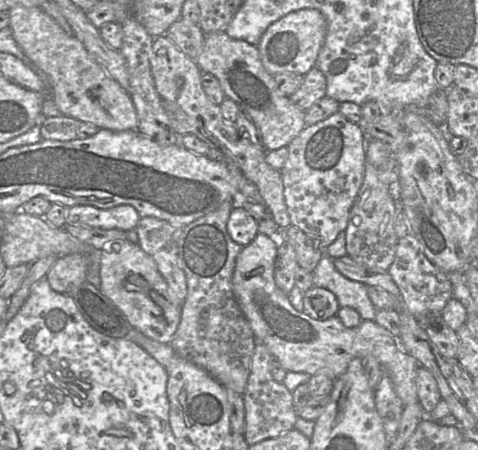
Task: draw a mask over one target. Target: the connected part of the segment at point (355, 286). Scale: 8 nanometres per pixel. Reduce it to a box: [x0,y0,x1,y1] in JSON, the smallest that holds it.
[313,253,377,320]

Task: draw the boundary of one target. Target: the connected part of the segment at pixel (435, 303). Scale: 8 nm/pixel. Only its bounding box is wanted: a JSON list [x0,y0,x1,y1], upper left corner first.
[388,234,453,318]

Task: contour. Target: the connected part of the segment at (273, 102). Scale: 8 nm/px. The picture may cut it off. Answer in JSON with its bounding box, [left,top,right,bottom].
[195,31,306,151]

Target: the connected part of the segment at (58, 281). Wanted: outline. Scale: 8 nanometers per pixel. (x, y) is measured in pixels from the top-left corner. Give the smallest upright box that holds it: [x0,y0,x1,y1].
[46,254,88,294]

